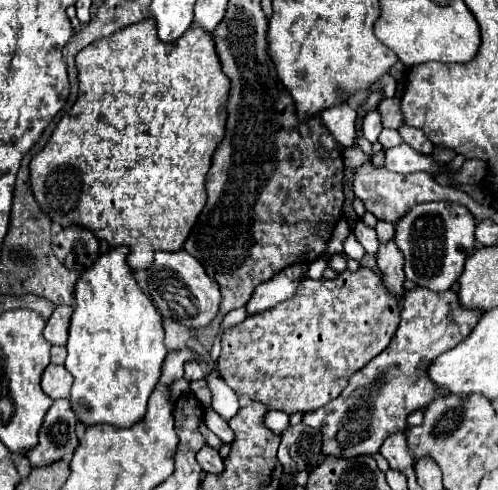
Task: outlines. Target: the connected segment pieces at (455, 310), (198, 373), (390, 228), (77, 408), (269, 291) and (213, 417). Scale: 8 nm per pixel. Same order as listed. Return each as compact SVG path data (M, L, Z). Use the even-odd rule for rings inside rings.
M416 288L404 294L400 318L400 326L388 348L358 370L338 398L304 414L302 422L322 434L324 456L374 456L390 434L404 432L406 416L414 410L426 408L440 394L424 376L426 364L460 344L478 322L474 312L462 312L462 308L458 308L456 290L430 292L426 288Z
M190 362L190 364L186 364L186 368L184 368L184 378L186 378L188 382L200 380L200 378L204 378L204 368L202 368L200 364Z
M378 220L376 232L378 232L378 240L392 240L392 236L394 236L394 224L386 222L386 220Z
M114 246L100 254L98 260L80 274L74 288L76 308L70 320L68 334L68 358L66 370L74 376L70 404L76 416L86 424L108 424L116 428L128 428L146 414L146 402L160 378L160 366L166 358L168 348L164 346L162 316L134 280L132 268L128 266L128 248Z
M292 264L290 268L284 268L282 272L278 272L278 276L270 278L266 284L260 284L256 288L254 296L250 298L250 304L246 306L248 314L268 310L268 308L276 306L278 302L284 302L290 296L294 296L296 286L300 284L304 274L306 274L304 264Z
M212 408L206 410L206 414L204 414L204 424L206 424L224 444L232 444L232 442L234 442L234 432L228 428L228 424L226 424Z

